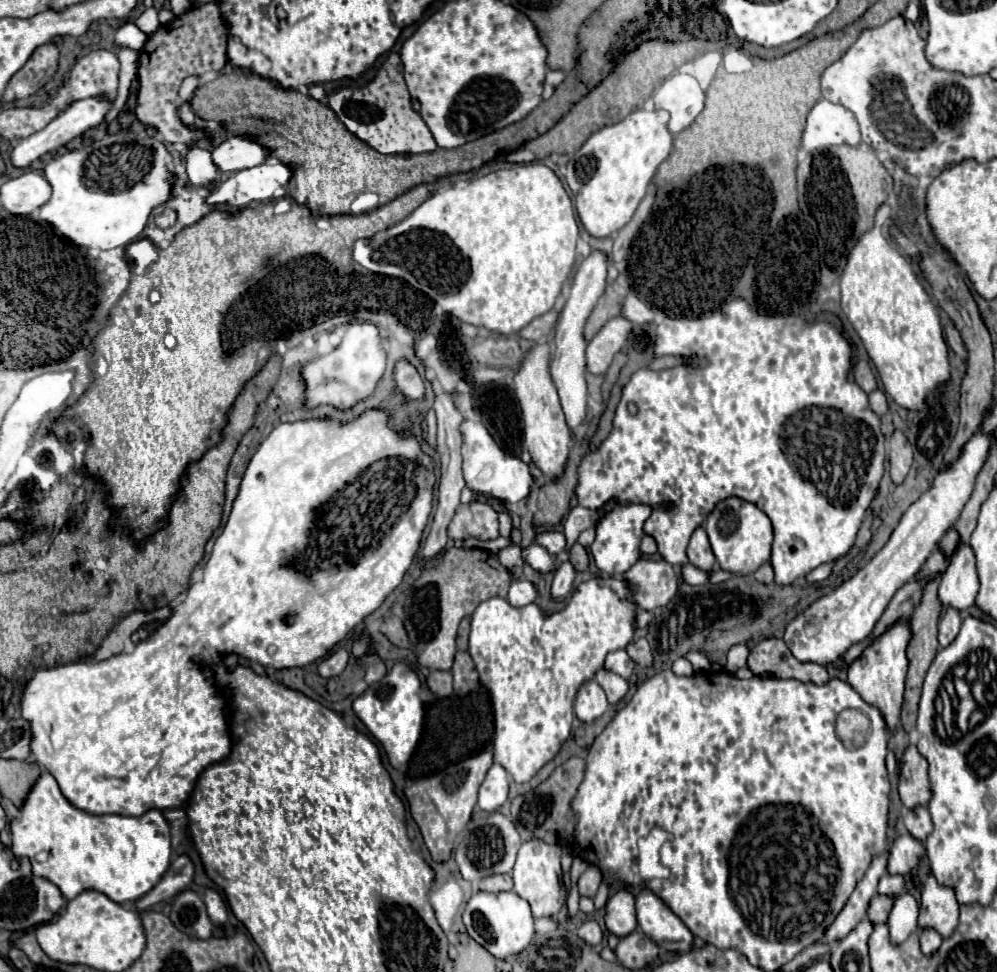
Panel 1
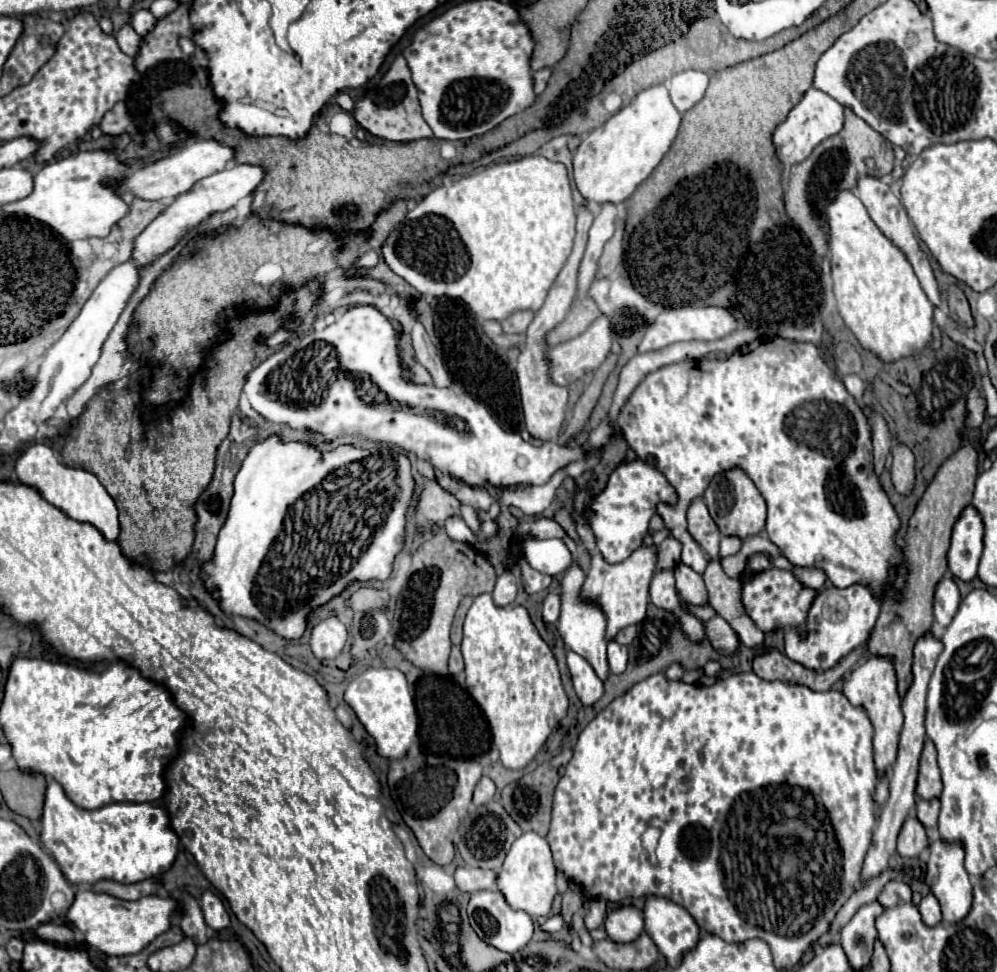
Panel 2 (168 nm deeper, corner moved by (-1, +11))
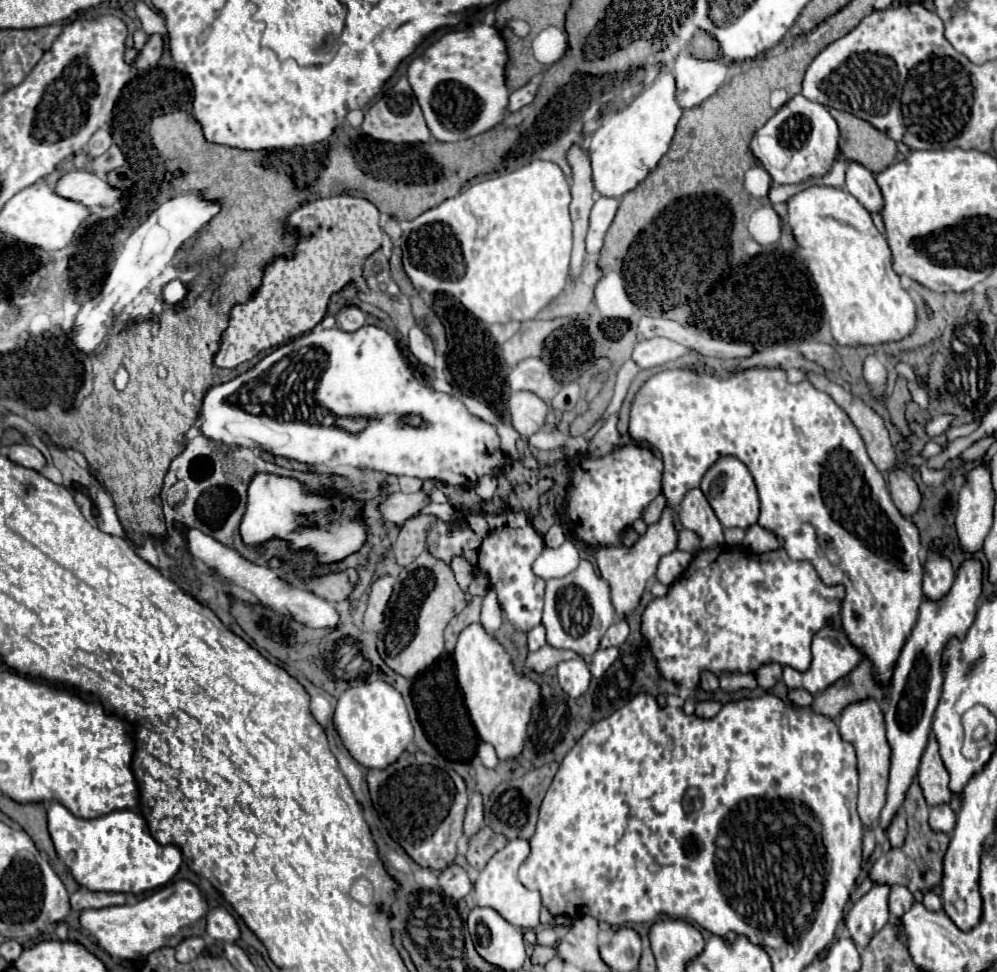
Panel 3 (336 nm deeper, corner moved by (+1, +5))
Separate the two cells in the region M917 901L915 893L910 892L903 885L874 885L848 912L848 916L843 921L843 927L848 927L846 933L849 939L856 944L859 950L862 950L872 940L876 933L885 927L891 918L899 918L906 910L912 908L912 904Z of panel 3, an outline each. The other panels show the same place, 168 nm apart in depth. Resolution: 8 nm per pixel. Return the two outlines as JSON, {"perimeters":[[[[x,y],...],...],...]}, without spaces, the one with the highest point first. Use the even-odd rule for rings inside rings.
{"perimeters":[[[[874,885],[848,912],[843,927],[848,927],[846,935],[859,950],[890,922],[888,898],[888,885]]],[[[903,885],[889,886],[889,914],[891,918],[899,918],[906,910],[912,908],[912,904],[917,901],[915,893],[910,892]]]]}

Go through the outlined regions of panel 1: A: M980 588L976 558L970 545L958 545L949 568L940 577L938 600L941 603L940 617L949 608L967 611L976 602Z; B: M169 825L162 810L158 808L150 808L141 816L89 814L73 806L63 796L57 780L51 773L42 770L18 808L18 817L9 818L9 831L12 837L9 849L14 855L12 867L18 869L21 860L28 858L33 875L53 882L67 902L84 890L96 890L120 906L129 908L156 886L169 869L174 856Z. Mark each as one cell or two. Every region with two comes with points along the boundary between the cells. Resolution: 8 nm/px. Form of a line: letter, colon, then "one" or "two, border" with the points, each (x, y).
A: one
B: one

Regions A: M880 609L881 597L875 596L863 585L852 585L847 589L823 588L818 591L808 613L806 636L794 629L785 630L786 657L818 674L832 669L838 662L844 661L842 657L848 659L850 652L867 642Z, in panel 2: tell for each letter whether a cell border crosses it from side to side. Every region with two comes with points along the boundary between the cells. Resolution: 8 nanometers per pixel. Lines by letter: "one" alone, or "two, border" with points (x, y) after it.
A: one

